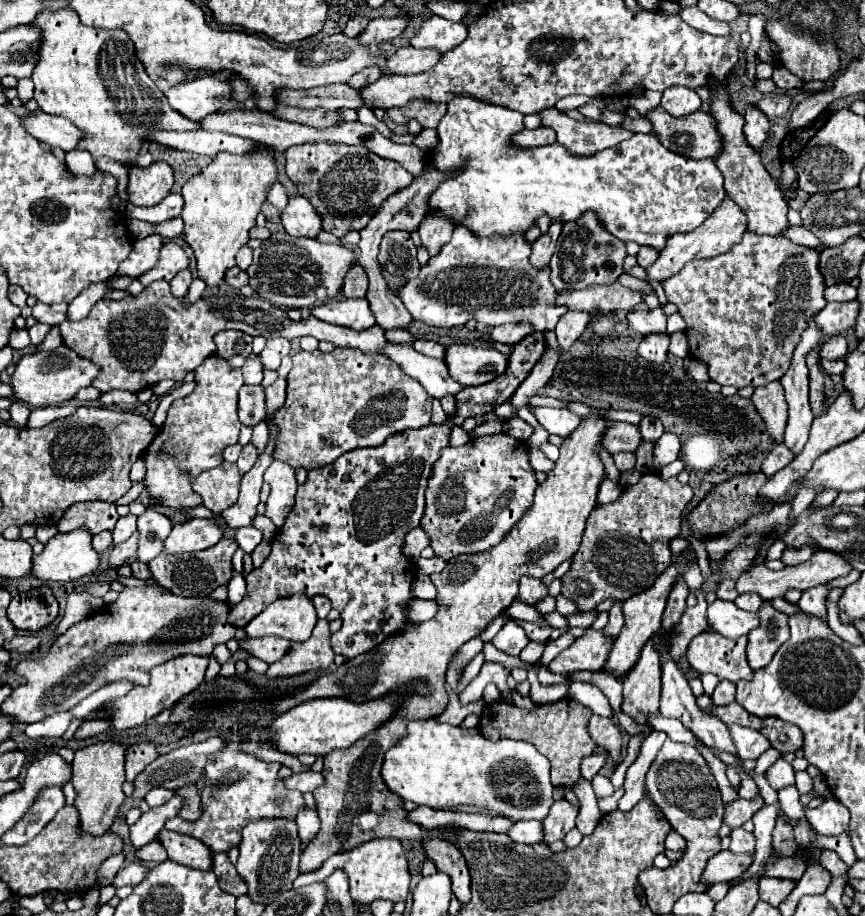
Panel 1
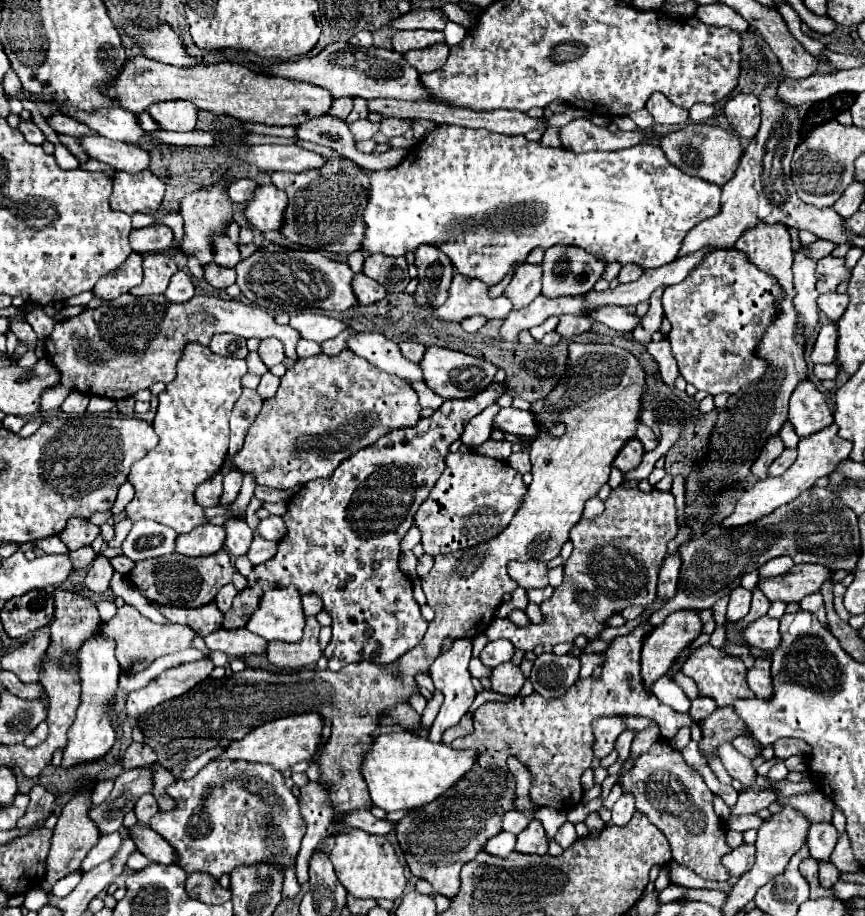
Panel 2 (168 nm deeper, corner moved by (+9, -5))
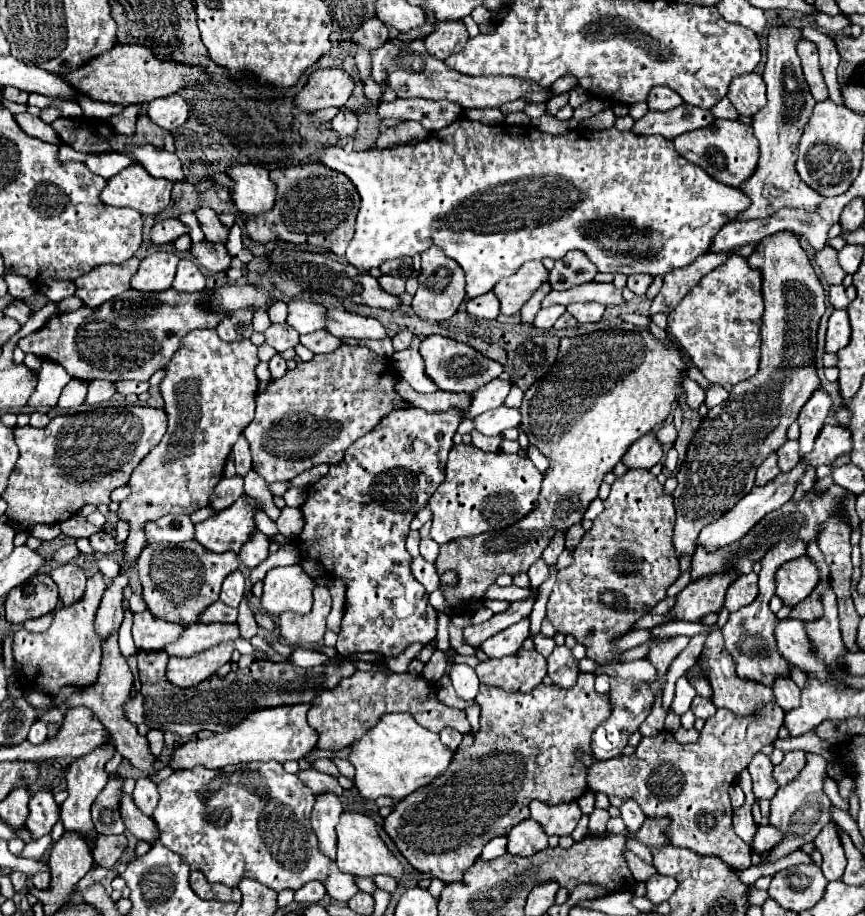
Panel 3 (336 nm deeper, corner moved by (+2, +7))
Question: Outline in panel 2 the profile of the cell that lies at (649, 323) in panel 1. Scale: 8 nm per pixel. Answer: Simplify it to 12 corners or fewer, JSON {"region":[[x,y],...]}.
{"region":[[607,306],[589,316],[611,330],[633,332],[639,318],[621,306]]}

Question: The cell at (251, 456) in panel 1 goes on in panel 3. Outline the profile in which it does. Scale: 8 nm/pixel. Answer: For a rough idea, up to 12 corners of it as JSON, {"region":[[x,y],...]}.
{"region":[[242,476],[222,478],[210,506],[220,512],[244,492]]}

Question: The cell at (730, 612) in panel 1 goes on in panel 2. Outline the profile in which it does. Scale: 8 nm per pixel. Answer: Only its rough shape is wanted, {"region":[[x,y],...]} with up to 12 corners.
{"region":[[761,616],[743,630],[755,648],[775,652],[779,620]]}

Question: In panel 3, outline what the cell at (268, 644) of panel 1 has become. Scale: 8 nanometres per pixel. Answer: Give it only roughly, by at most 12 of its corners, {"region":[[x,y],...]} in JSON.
{"region":[[192,624],[164,650],[192,656],[240,638],[238,624]]}

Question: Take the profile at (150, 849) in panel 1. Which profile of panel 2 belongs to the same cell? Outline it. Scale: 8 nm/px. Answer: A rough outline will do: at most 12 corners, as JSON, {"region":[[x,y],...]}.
{"region":[[133,852],[127,860],[131,870],[149,866],[151,860],[141,852]]}

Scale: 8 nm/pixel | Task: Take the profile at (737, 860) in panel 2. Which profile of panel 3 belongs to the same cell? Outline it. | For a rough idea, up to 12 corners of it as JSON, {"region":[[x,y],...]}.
{"region":[[758,826],[752,850],[768,852],[782,834],[776,828]]}

